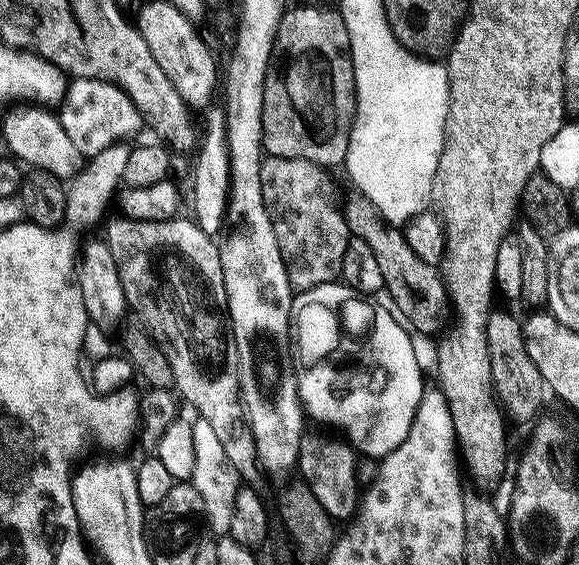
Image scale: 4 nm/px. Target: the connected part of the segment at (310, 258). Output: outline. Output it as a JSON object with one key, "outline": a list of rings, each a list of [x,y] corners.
{"outline":[[[267,156],[262,162],[260,183],[272,227],[276,231],[276,243],[280,243],[280,255],[286,264],[288,279],[295,290],[315,289],[321,285],[333,285],[342,276],[344,255],[352,236],[343,206],[338,205],[338,189],[321,165],[304,159],[284,159]]]}

